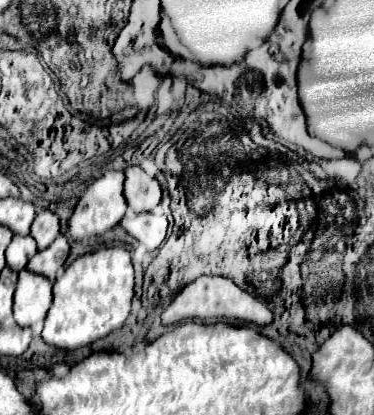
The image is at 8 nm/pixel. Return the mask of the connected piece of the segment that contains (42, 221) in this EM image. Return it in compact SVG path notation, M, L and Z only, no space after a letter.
M40 211L32 223L32 233L30 233L36 243L38 251L46 249L58 235L60 235L60 219L52 211Z

